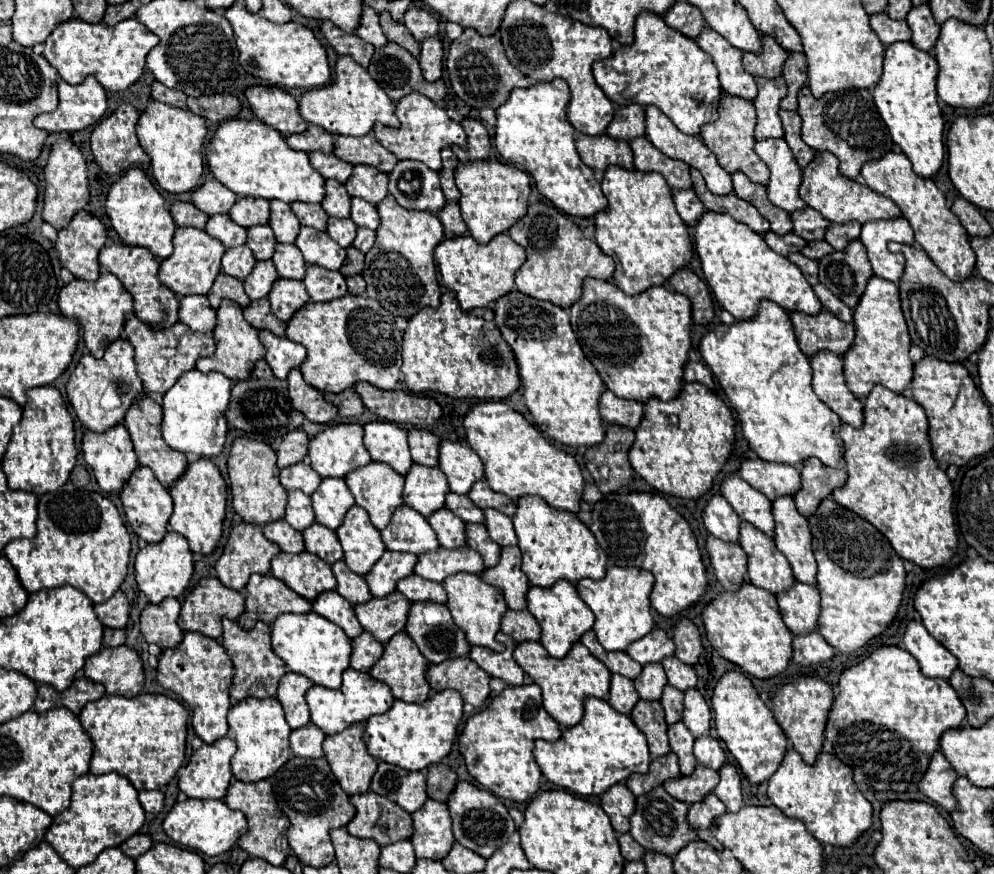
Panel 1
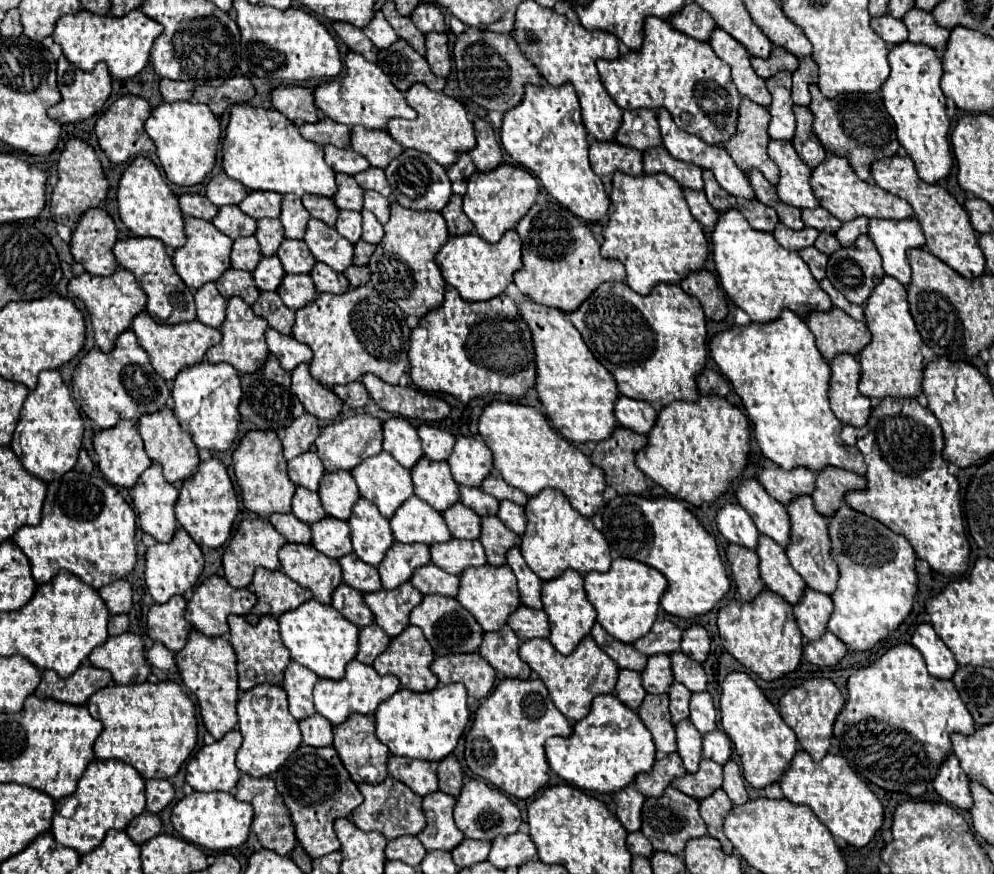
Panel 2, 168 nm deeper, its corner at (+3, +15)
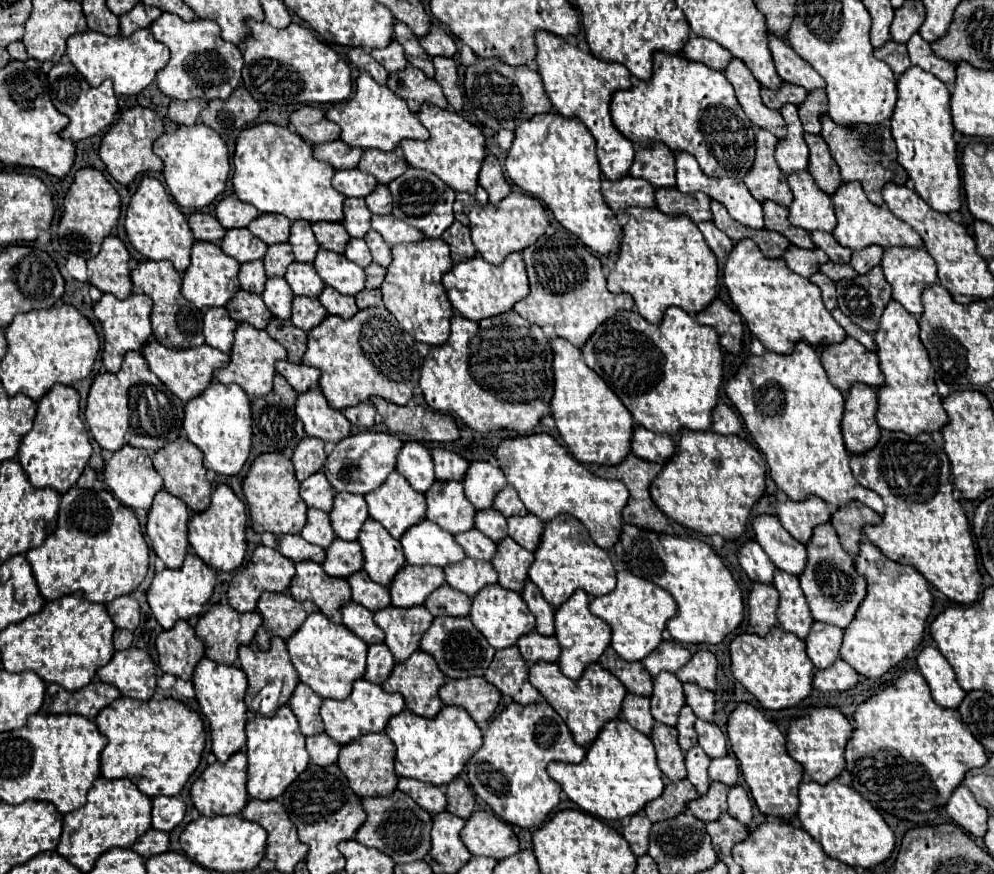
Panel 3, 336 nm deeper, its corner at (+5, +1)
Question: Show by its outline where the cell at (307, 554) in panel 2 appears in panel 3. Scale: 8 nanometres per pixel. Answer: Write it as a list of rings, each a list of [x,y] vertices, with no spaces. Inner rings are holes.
[[[301,561],[295,569],[297,573],[289,587],[291,597],[297,601],[313,601],[333,623],[341,623],[339,609],[351,601],[349,583],[341,577],[329,577],[321,565],[313,561]]]

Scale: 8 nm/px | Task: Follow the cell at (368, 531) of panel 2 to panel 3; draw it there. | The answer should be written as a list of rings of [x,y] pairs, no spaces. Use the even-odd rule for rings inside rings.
[[[367,519],[359,533],[359,545],[363,549],[363,569],[379,585],[389,585],[395,573],[405,565],[401,543],[393,539],[383,525],[375,519]]]

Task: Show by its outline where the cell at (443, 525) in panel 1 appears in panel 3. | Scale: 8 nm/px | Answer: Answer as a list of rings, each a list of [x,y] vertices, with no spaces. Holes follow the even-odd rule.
[[[469,529],[465,533],[457,533],[455,541],[463,547],[463,551],[465,551],[467,557],[481,559],[481,561],[491,561],[491,555],[495,553],[495,547],[497,547],[491,539],[487,539],[477,529]]]

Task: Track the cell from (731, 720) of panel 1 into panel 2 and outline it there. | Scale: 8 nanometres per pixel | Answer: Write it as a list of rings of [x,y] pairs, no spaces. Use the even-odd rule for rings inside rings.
[[[729,673],[723,681],[721,693],[721,723],[725,733],[731,737],[743,765],[743,775],[755,789],[779,783],[783,773],[789,769],[799,745],[793,729],[785,725],[777,709],[767,701],[757,683],[747,673]]]

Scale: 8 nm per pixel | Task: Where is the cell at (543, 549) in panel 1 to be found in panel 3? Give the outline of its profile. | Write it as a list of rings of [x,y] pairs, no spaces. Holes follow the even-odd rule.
[[[557,515],[555,521],[545,523],[539,547],[535,549],[535,561],[529,567],[529,579],[539,587],[543,597],[553,607],[565,603],[575,589],[583,589],[593,597],[611,593],[615,589],[615,569],[607,551],[591,543],[575,525],[579,523],[565,515]]]

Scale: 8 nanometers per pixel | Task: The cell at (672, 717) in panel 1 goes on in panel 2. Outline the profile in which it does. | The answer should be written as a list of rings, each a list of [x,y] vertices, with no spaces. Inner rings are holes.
[[[681,683],[671,685],[671,689],[669,689],[669,699],[671,699],[669,709],[671,709],[671,717],[673,717],[675,725],[689,717],[689,697],[691,697],[691,691],[685,689],[685,685],[681,685]]]

